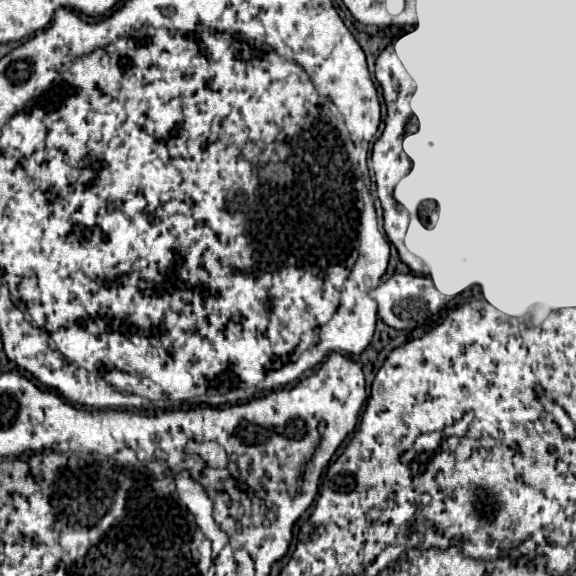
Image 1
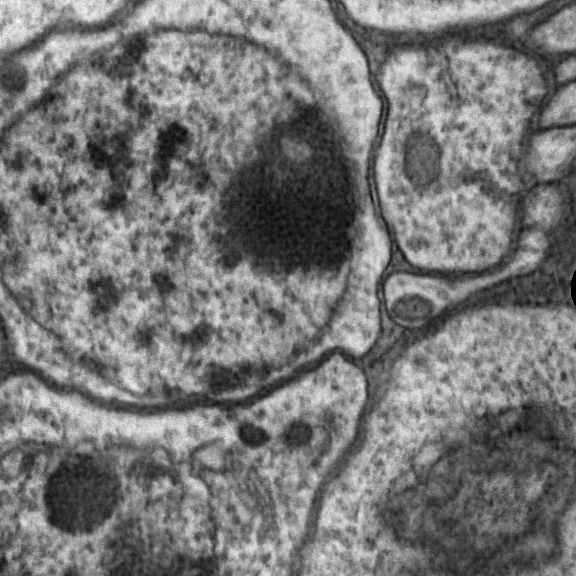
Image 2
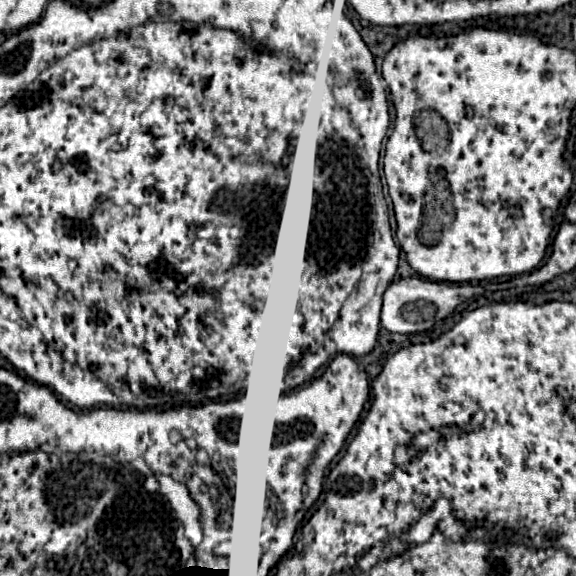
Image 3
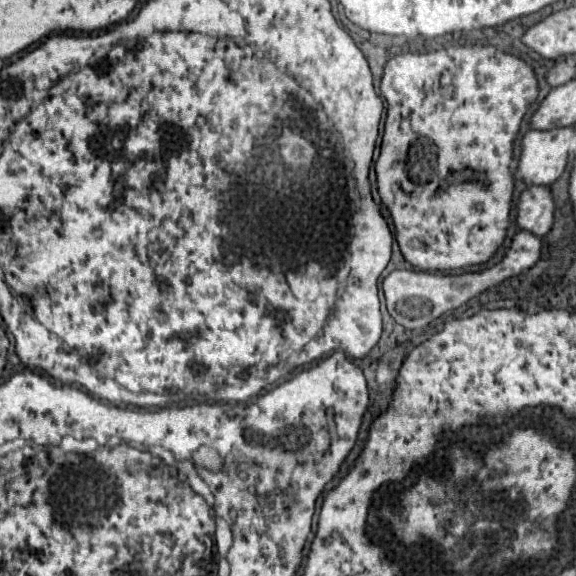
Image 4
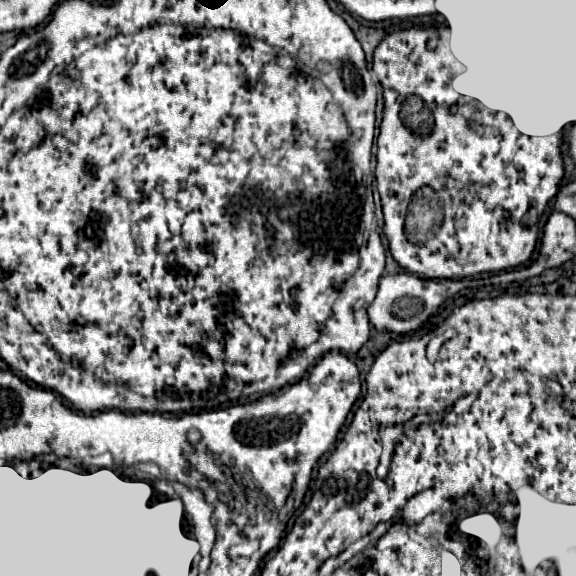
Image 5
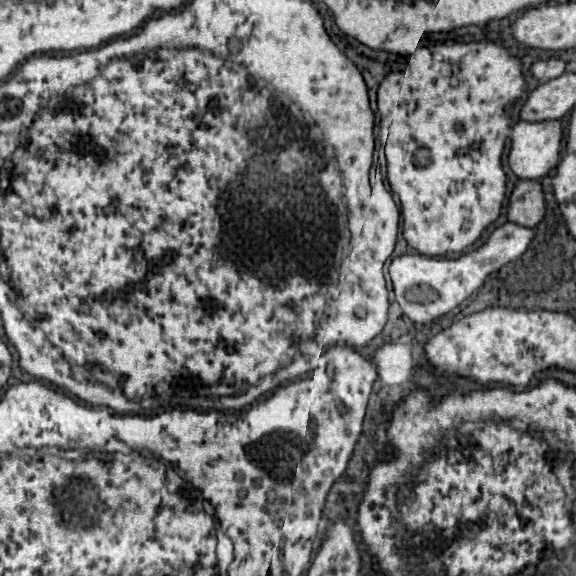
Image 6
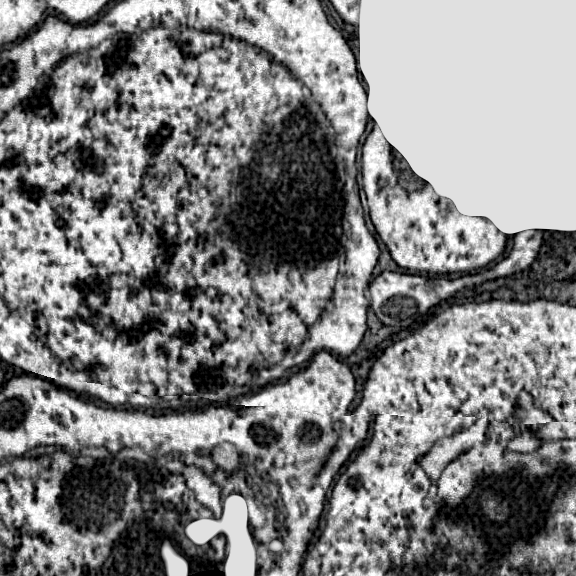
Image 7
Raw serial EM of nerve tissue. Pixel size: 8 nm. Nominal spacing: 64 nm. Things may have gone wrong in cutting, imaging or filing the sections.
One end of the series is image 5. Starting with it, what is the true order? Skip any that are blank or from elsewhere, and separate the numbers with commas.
5, 3, 1, 7, 2, 4, 6

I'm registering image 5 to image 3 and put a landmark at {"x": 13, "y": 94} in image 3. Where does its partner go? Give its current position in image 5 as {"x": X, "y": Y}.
{"x": 24, "y": 100}

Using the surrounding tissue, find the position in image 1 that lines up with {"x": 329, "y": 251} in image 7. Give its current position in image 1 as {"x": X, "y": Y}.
{"x": 341, "y": 252}

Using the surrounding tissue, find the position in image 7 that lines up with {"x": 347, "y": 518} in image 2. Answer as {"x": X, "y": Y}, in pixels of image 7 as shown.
{"x": 359, "y": 519}

